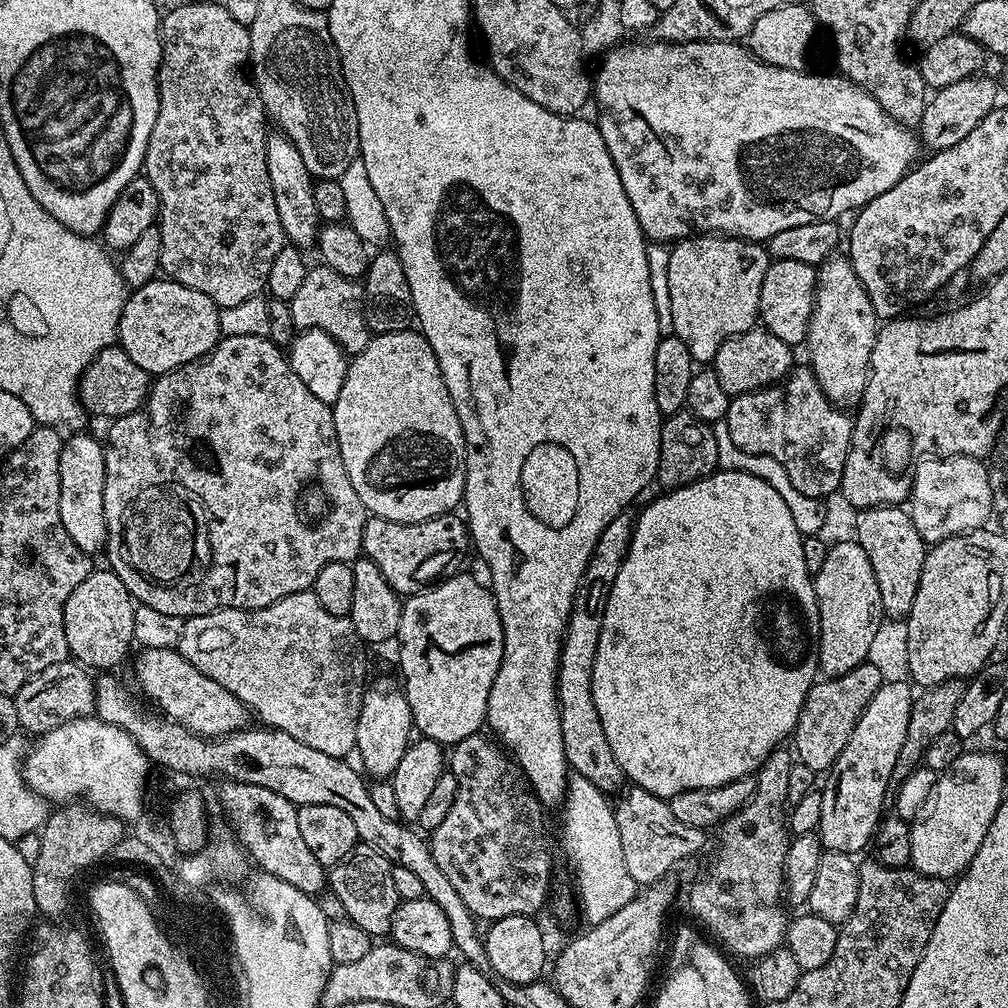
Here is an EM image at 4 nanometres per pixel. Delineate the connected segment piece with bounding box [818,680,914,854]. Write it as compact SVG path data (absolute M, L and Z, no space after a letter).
M908 680L885 682L878 694L870 698L870 706L862 710L862 718L858 718L858 726L854 726L854 734L850 734L850 742L846 742L846 750L838 754L834 766L827 773L828 781L822 785L822 818L818 835L820 843L830 852L846 852L857 854L864 847L873 843L876 828L885 815L884 799L889 799L890 788L893 783L892 771L898 762L898 754L902 754L902 746L906 742L906 730L910 726L910 714L914 688Z

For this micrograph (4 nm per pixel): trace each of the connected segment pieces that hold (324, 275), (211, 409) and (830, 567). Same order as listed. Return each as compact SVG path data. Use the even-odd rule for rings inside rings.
M309 267L306 278L290 301L293 326L296 330L317 328L330 334L349 357L366 350L370 339L370 329L364 317L364 285L360 280L348 280L333 268Z
M224 336L201 360L157 375L151 381L144 405L129 416L115 417L109 424L112 425L108 428L108 440L104 444L104 513L108 531L106 557L112 563L109 564L110 571L122 578L122 586L126 586L133 601L147 611L187 618L217 612L220 608L269 608L290 594L309 591L318 574L332 562L349 563L361 555L362 530L370 513L346 474L346 466L338 450L331 407L322 402L322 398L314 398L314 394L310 394L310 389L300 381L298 374L294 374L282 348L273 344L268 336ZM307 484L320 488L321 494L328 499L328 509L317 524L311 524L300 513L300 495Z
M848 538L829 547L822 570L815 572L812 585L820 615L820 645L814 656L825 677L841 676L867 661L873 639L886 619L882 594L878 594L878 578L874 578L874 566L870 566L866 550L855 539Z

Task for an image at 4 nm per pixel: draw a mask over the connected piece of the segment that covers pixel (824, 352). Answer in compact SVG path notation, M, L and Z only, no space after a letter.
M833 254L819 265L816 277L816 305L808 323L808 339L806 349L812 373L822 386L826 398L837 408L852 410L864 399L864 391L868 385L868 373L872 371L872 351L878 331L878 317L862 282L858 282L858 274L854 274L854 266L847 255Z

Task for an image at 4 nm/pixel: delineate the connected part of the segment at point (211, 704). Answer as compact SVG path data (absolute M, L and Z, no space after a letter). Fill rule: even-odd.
M146 648L136 660L136 676L145 694L157 704L163 715L176 724L181 724L187 732L195 736L215 738L238 732L250 724L250 713L245 704L226 686L218 686L214 678L206 678L202 670L190 666L186 658L176 648Z

